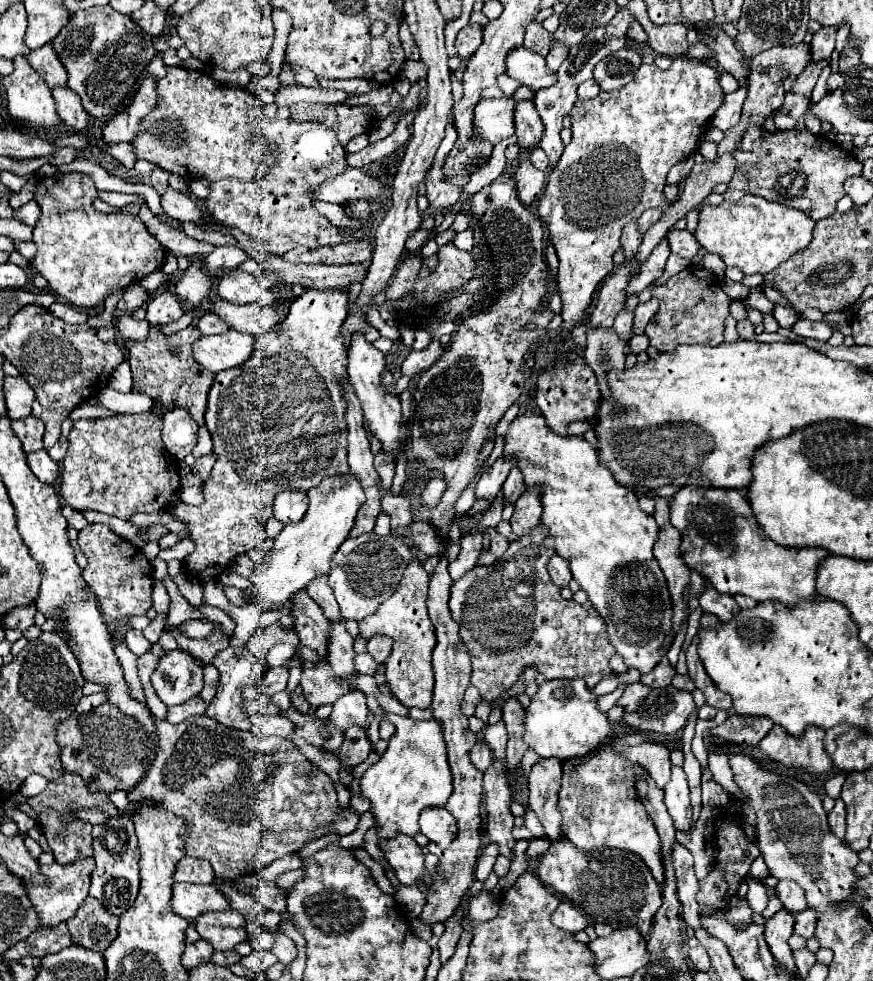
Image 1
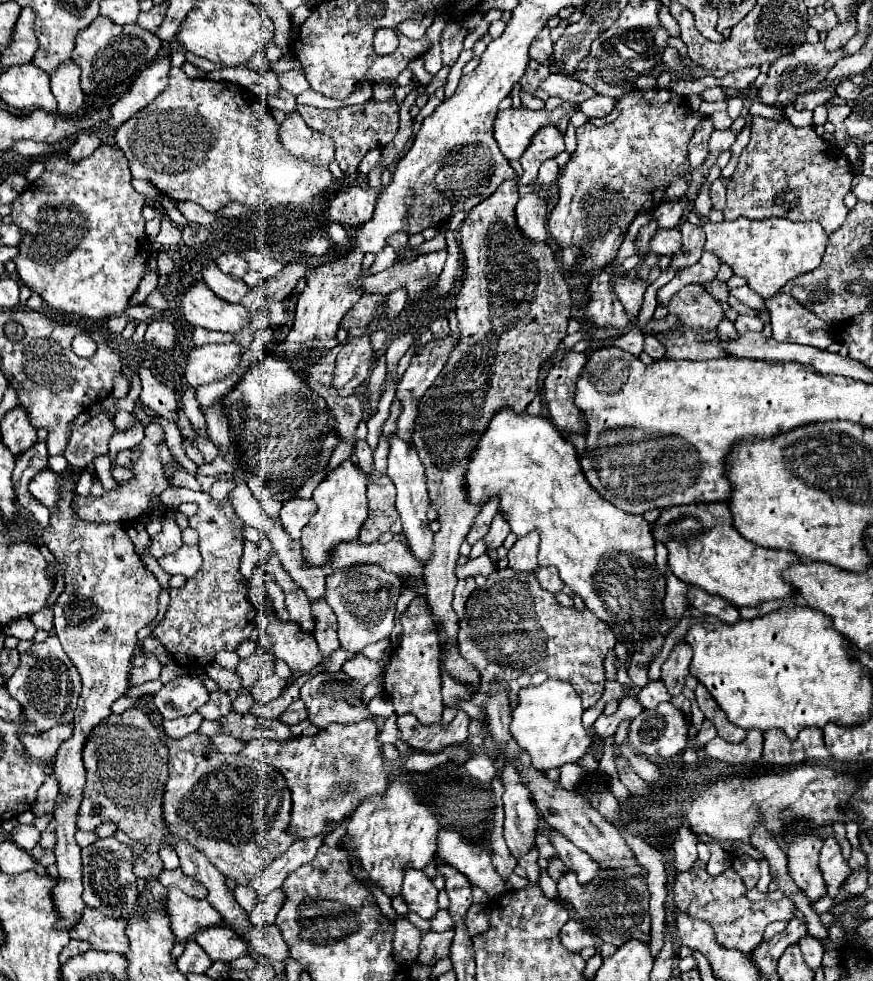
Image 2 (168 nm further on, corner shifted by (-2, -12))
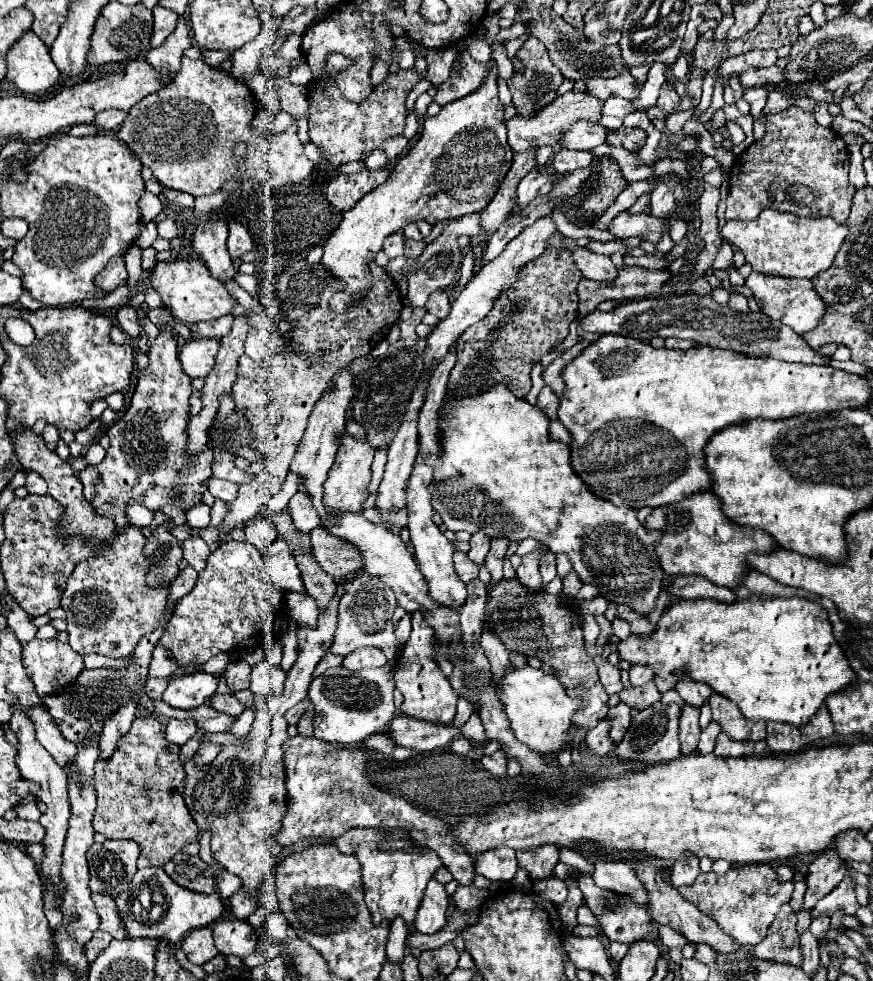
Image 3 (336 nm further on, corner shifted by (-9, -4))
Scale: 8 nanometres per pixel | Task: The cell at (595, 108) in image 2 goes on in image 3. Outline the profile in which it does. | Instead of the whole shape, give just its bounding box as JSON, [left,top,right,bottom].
[602,97,636,119]

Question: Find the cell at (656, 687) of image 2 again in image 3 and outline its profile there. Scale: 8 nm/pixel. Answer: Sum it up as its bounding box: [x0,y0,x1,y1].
[620,681,662,711]

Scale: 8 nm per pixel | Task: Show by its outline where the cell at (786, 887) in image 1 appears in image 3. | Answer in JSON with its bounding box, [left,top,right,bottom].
[678,865,794,945]

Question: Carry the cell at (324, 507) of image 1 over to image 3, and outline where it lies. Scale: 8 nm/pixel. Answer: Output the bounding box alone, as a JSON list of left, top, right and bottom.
[324,431,374,515]

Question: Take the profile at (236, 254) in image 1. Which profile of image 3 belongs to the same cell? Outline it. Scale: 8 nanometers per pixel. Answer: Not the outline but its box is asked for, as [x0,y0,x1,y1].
[228,223,252,259]

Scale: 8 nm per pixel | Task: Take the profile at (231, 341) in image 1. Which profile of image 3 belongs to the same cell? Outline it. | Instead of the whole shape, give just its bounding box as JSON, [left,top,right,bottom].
[178,339,220,379]

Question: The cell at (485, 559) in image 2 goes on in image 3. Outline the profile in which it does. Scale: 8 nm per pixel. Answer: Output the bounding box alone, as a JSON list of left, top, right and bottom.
[454,553,480,583]

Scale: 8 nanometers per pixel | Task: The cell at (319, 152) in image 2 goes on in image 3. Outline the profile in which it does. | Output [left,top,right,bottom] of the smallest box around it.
[274,79,308,119]

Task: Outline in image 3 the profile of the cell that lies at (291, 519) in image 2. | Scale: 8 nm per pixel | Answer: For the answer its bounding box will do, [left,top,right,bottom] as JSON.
[288,491,320,533]

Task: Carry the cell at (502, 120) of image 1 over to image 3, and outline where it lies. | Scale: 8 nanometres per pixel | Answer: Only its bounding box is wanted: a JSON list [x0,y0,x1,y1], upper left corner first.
[506,91,602,151]

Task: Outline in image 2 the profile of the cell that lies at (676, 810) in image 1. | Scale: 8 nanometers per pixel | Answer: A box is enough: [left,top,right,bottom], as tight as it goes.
[671,825,697,871]

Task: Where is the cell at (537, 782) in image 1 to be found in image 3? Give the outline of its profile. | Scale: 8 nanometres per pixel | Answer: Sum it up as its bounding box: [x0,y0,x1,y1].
[594,861,650,907]

